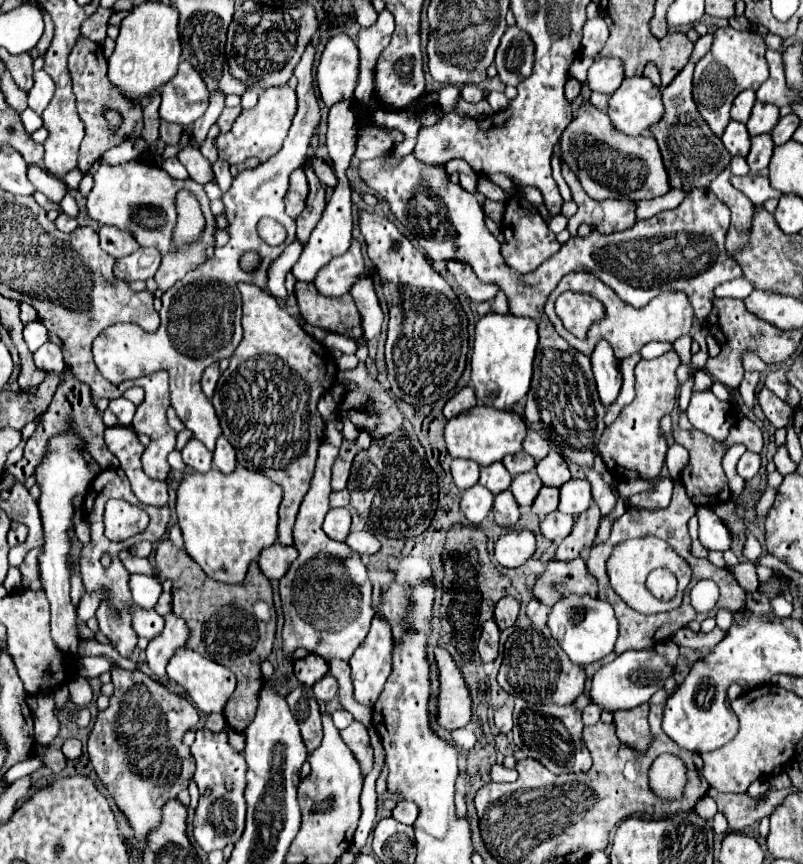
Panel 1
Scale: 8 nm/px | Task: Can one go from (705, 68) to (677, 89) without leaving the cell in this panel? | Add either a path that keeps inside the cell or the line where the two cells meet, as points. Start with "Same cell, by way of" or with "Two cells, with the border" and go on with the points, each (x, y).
Two cells, with the border (712, 31), (712, 47), (696, 62), (693, 71), (692, 98), (695, 100), (698, 112), (708, 123), (712, 132), (716, 136), (721, 137)

